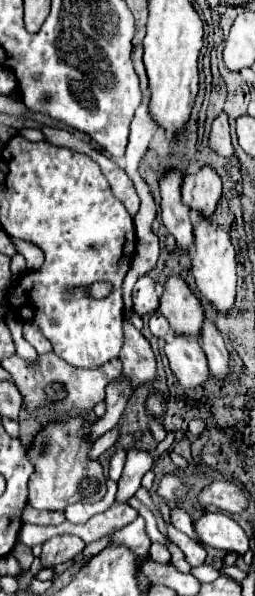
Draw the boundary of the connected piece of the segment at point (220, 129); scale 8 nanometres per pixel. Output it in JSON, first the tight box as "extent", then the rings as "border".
{"extent":[210,113,234,157],"border":[[[220,113],[214,123],[212,123],[212,131],[210,131],[210,149],[216,151],[218,155],[230,157],[234,155],[234,147],[230,141],[230,127],[228,127],[228,115]]]}

